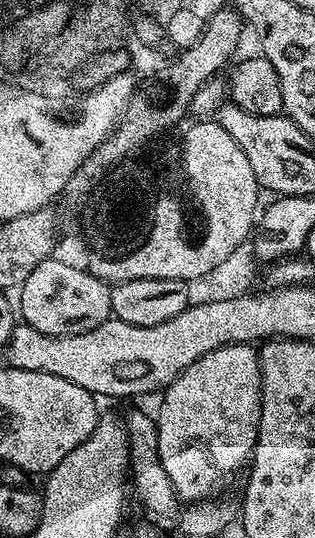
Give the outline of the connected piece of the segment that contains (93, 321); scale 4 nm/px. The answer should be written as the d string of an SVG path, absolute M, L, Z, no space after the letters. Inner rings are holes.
M59 256L42 260L42 264L38 264L38 268L30 272L30 276L26 276L26 280L18 288L19 294L18 314L23 325L38 328L38 332L46 332L46 336L70 336L90 332L112 317L112 305L110 304L112 292L109 283L98 280L98 276L94 276L79 264L71 266L70 263L63 262Z

